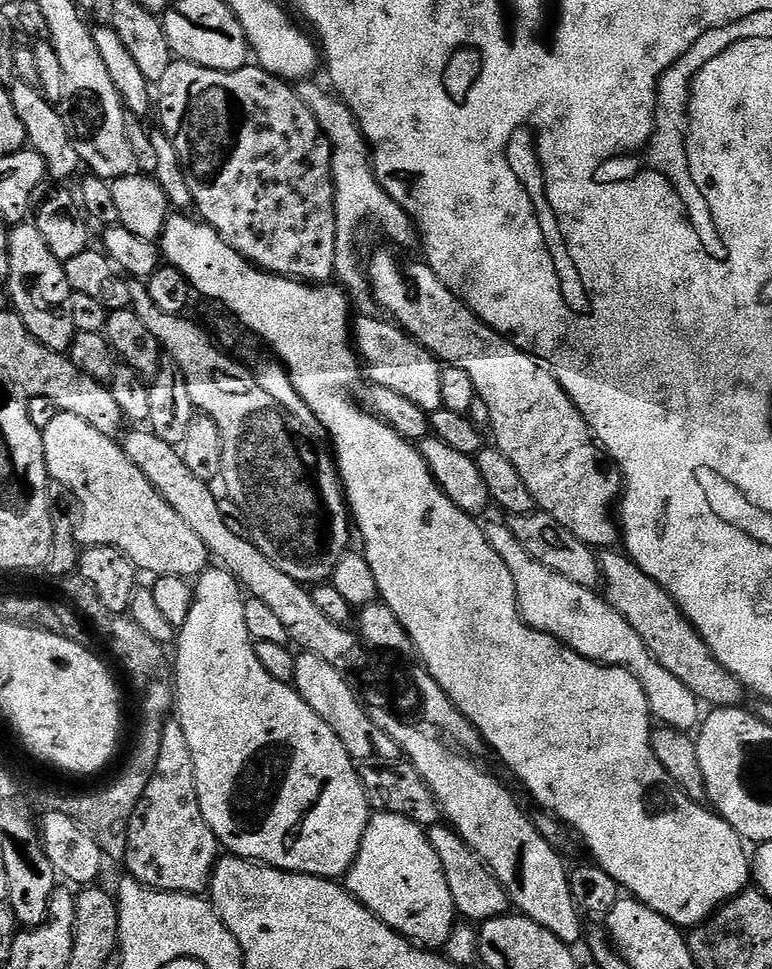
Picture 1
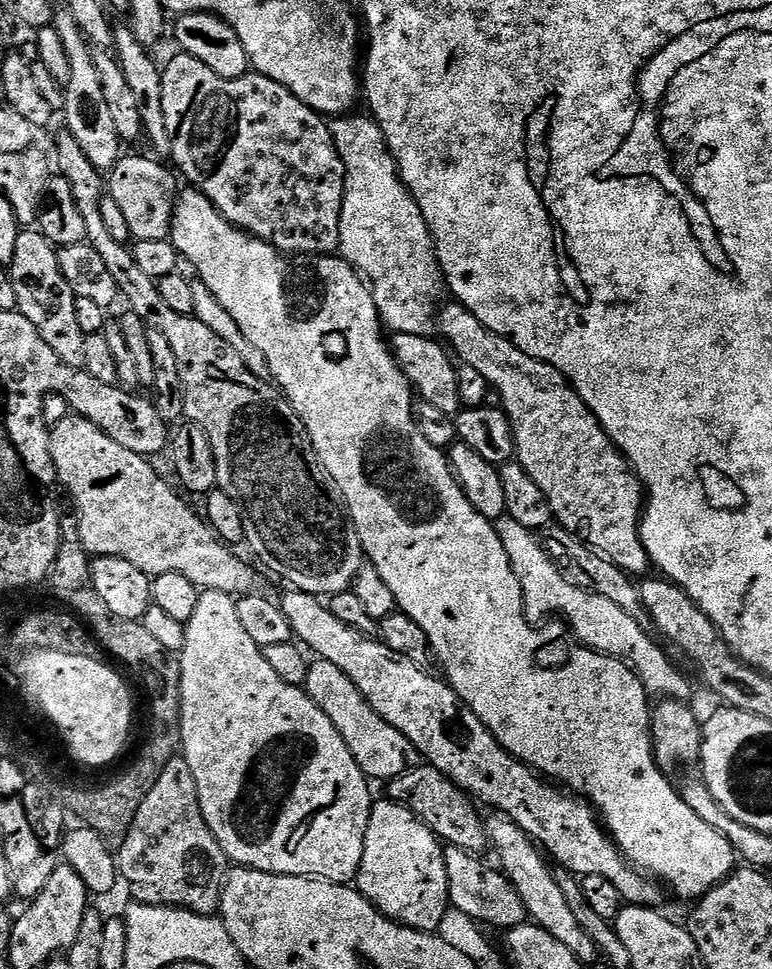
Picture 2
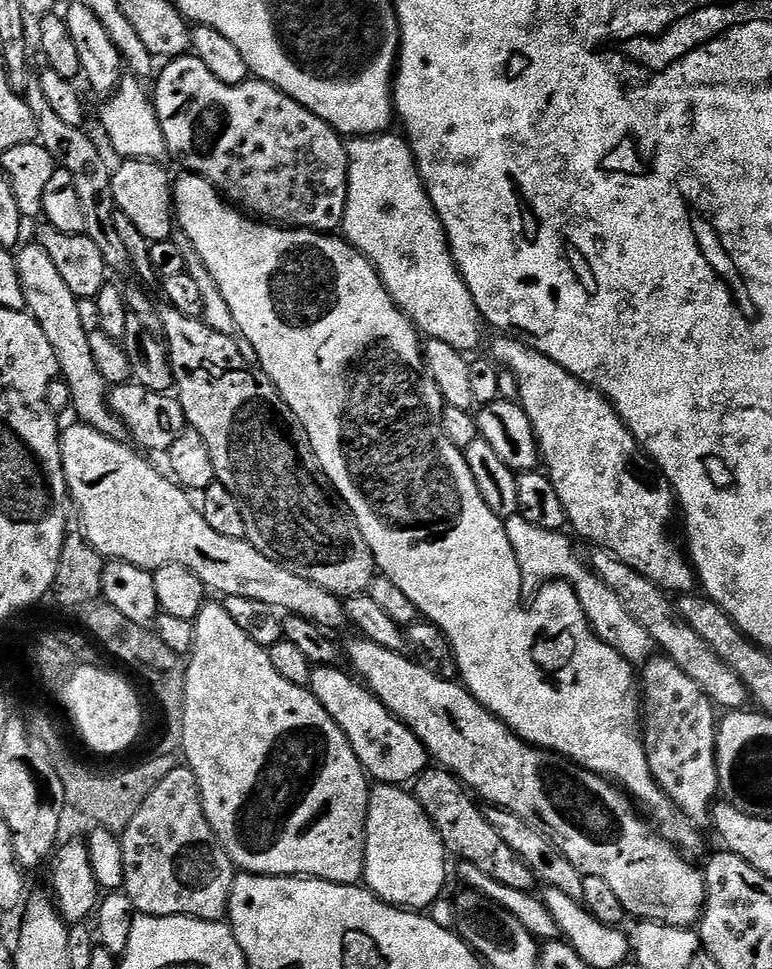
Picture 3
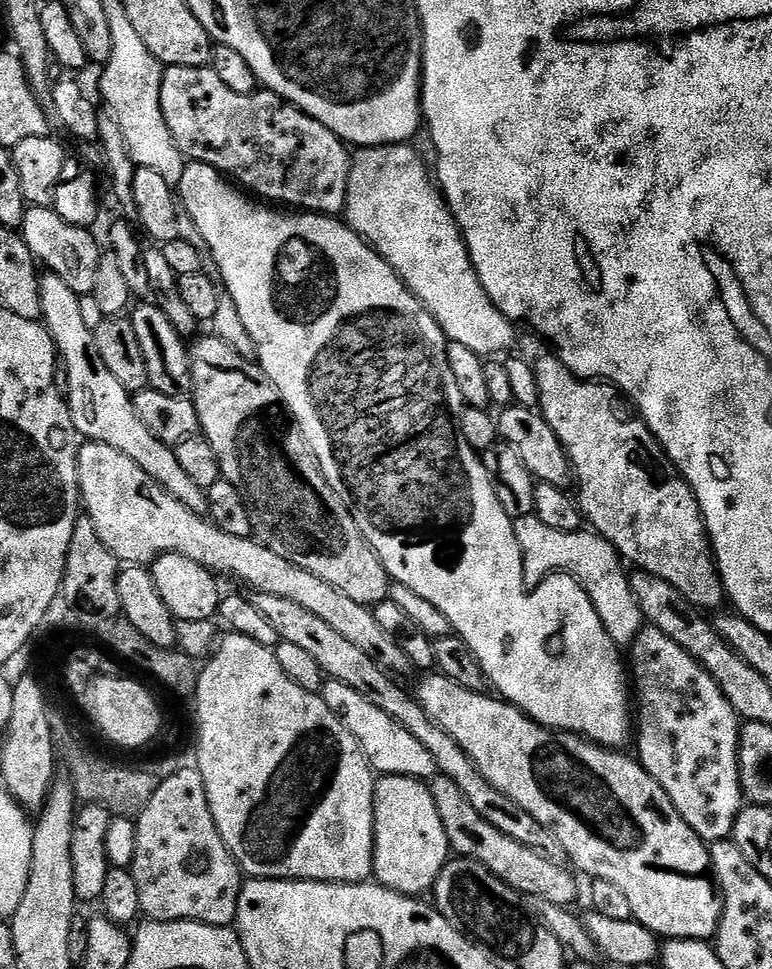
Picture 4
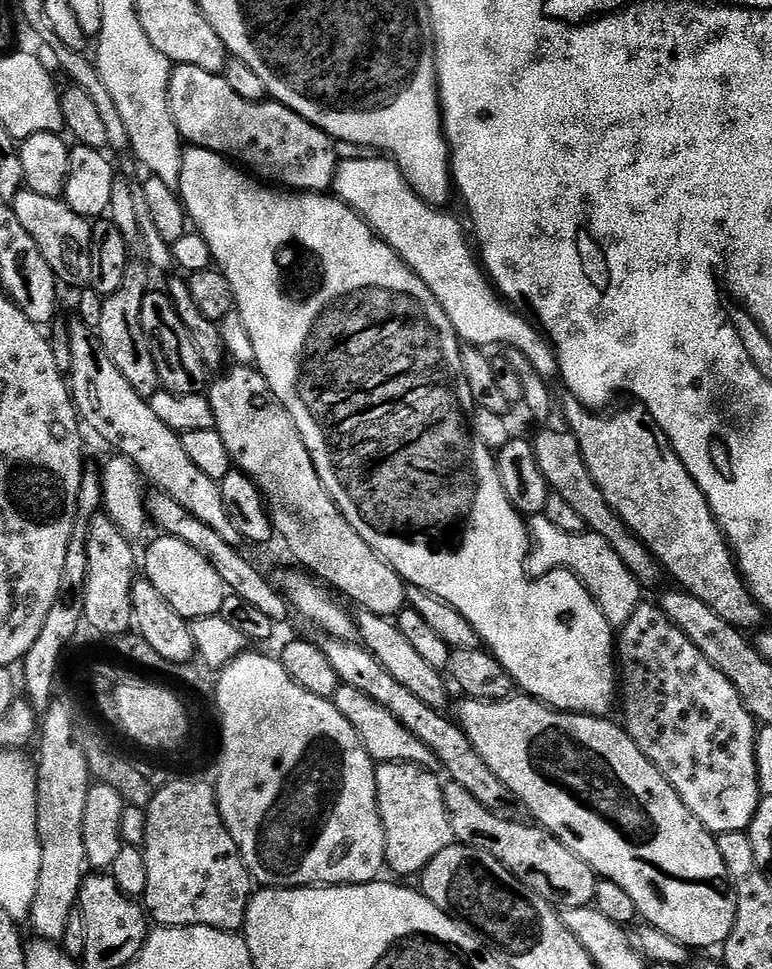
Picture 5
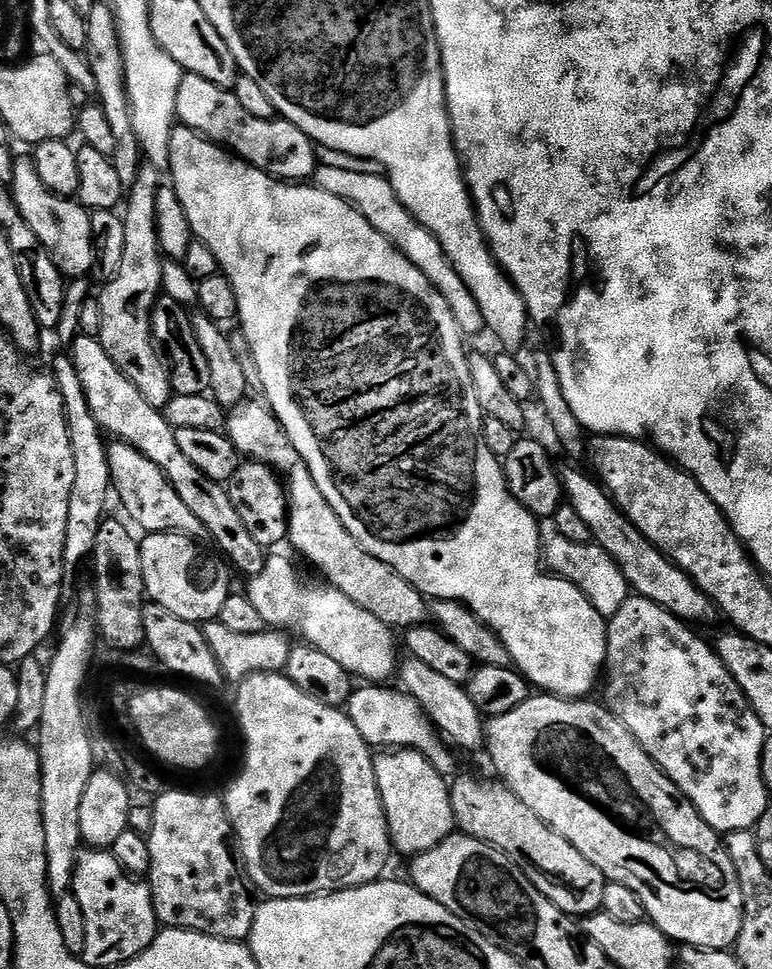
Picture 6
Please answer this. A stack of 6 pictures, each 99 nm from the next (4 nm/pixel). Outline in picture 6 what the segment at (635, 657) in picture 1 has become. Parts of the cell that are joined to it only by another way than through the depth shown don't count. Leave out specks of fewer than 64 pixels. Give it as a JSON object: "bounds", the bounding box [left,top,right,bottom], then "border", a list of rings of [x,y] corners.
{"bounds":[539,519,630,618],"border":[[[541,519],[539,525],[540,551],[547,571],[578,586],[578,590],[586,594],[590,606],[594,606],[600,616],[610,618],[615,614],[627,602],[630,589],[614,558],[610,558],[610,554],[606,554],[606,550],[602,550],[595,542],[570,542],[570,538],[565,538],[558,530],[555,519]]]}

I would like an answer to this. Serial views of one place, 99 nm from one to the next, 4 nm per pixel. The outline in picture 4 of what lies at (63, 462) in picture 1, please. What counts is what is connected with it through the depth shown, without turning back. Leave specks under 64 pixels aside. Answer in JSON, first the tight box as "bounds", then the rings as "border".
{"bounds":[76,443,410,674],"border":[[[81,443],[76,469],[83,511],[94,522],[98,538],[125,565],[148,566],[166,552],[182,554],[217,577],[233,576],[252,592],[290,598],[290,602],[296,602],[302,606],[302,610],[318,614],[322,622],[326,622],[337,634],[342,634],[342,638],[347,638],[353,646],[358,646],[366,658],[377,660],[389,673],[397,674],[410,668],[408,655],[392,636],[378,626],[371,607],[346,598],[342,590],[334,590],[330,582],[314,578],[310,570],[302,570],[302,566],[294,566],[286,562],[286,558],[278,558],[274,550],[259,544],[256,539],[226,534],[201,513],[182,506],[162,485],[154,482],[154,478],[150,478],[142,466],[130,462],[126,454],[118,454],[114,446]]]}

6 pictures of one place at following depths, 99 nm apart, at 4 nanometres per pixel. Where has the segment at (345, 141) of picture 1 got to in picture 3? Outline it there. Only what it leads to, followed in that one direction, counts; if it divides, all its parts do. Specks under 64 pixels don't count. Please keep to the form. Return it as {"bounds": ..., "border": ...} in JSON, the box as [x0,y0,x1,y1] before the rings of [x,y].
{"bounds":[342,135,486,354],"border":[[[392,135],[358,136],[347,141],[348,197],[342,225],[343,239],[368,257],[393,302],[428,340],[441,340],[454,346],[454,350],[472,354],[486,331],[480,311],[456,268],[452,250],[448,247],[448,235],[424,188],[412,148],[403,135]]]}

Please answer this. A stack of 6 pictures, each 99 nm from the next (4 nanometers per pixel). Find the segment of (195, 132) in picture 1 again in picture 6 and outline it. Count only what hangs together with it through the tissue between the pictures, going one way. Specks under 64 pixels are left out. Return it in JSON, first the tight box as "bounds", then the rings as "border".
{"bounds":[176,73,317,182],"border":[[[187,73],[182,78],[182,86],[178,86],[176,118],[183,127],[228,149],[233,156],[239,156],[274,180],[308,182],[315,177],[317,145],[305,132],[298,130],[294,122],[283,118],[256,118],[245,110],[242,102],[238,102],[235,91],[220,88],[198,74]]]}

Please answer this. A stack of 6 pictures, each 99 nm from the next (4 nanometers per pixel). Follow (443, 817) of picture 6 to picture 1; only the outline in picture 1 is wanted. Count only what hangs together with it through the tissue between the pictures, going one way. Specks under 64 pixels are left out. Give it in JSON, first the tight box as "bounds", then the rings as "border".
{"bounds":[346,812,458,950],"border":[[[393,812],[369,815],[356,860],[346,873],[346,887],[348,893],[362,902],[362,906],[366,906],[383,924],[393,928],[404,939],[429,950],[440,950],[447,945],[458,920],[454,898],[450,898],[450,886],[446,886],[442,862],[438,862],[438,854],[434,854],[434,846],[430,846],[427,831],[410,818],[402,818]]]}

